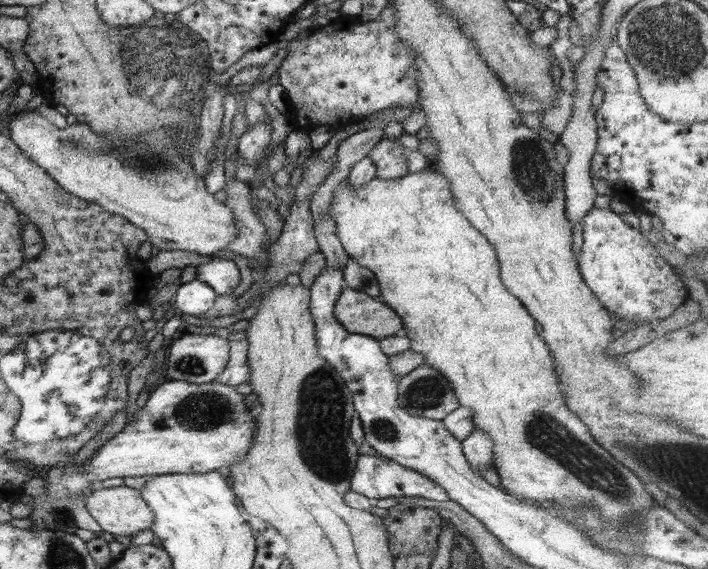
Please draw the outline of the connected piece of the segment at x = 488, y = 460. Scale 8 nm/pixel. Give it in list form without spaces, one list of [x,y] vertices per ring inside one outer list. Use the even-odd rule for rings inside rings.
[[[474,430],[468,438],[462,440],[461,447],[465,458],[475,471],[482,473],[493,468],[492,447],[494,447],[494,442],[486,432]]]

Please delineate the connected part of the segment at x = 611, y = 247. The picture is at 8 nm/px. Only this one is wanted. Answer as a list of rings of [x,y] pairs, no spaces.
[[[592,207],[581,221],[583,245],[578,258],[579,272],[602,306],[613,316],[618,316],[618,320],[637,324],[657,321],[672,315],[689,298],[686,284],[673,272],[672,266],[660,256],[654,244],[641,230],[630,226],[628,221],[612,209]]]

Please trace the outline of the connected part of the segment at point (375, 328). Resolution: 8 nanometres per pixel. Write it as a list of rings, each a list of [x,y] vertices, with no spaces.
[[[346,285],[336,299],[334,316],[352,334],[363,334],[378,340],[404,331],[402,318],[380,298]]]

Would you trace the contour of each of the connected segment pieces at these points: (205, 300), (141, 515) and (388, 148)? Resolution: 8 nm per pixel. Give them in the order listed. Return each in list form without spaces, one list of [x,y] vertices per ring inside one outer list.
[[[194,279],[178,287],[173,301],[179,314],[184,313],[196,317],[206,314],[214,306],[216,296],[216,291],[212,287],[202,280]]]
[[[128,486],[116,488],[96,487],[88,497],[85,497],[86,508],[90,515],[102,527],[102,531],[117,536],[132,536],[139,534],[154,525],[154,512],[142,499],[141,492]]]
[[[383,139],[367,154],[376,166],[375,178],[402,178],[408,174],[406,160],[409,151],[398,141]]]

